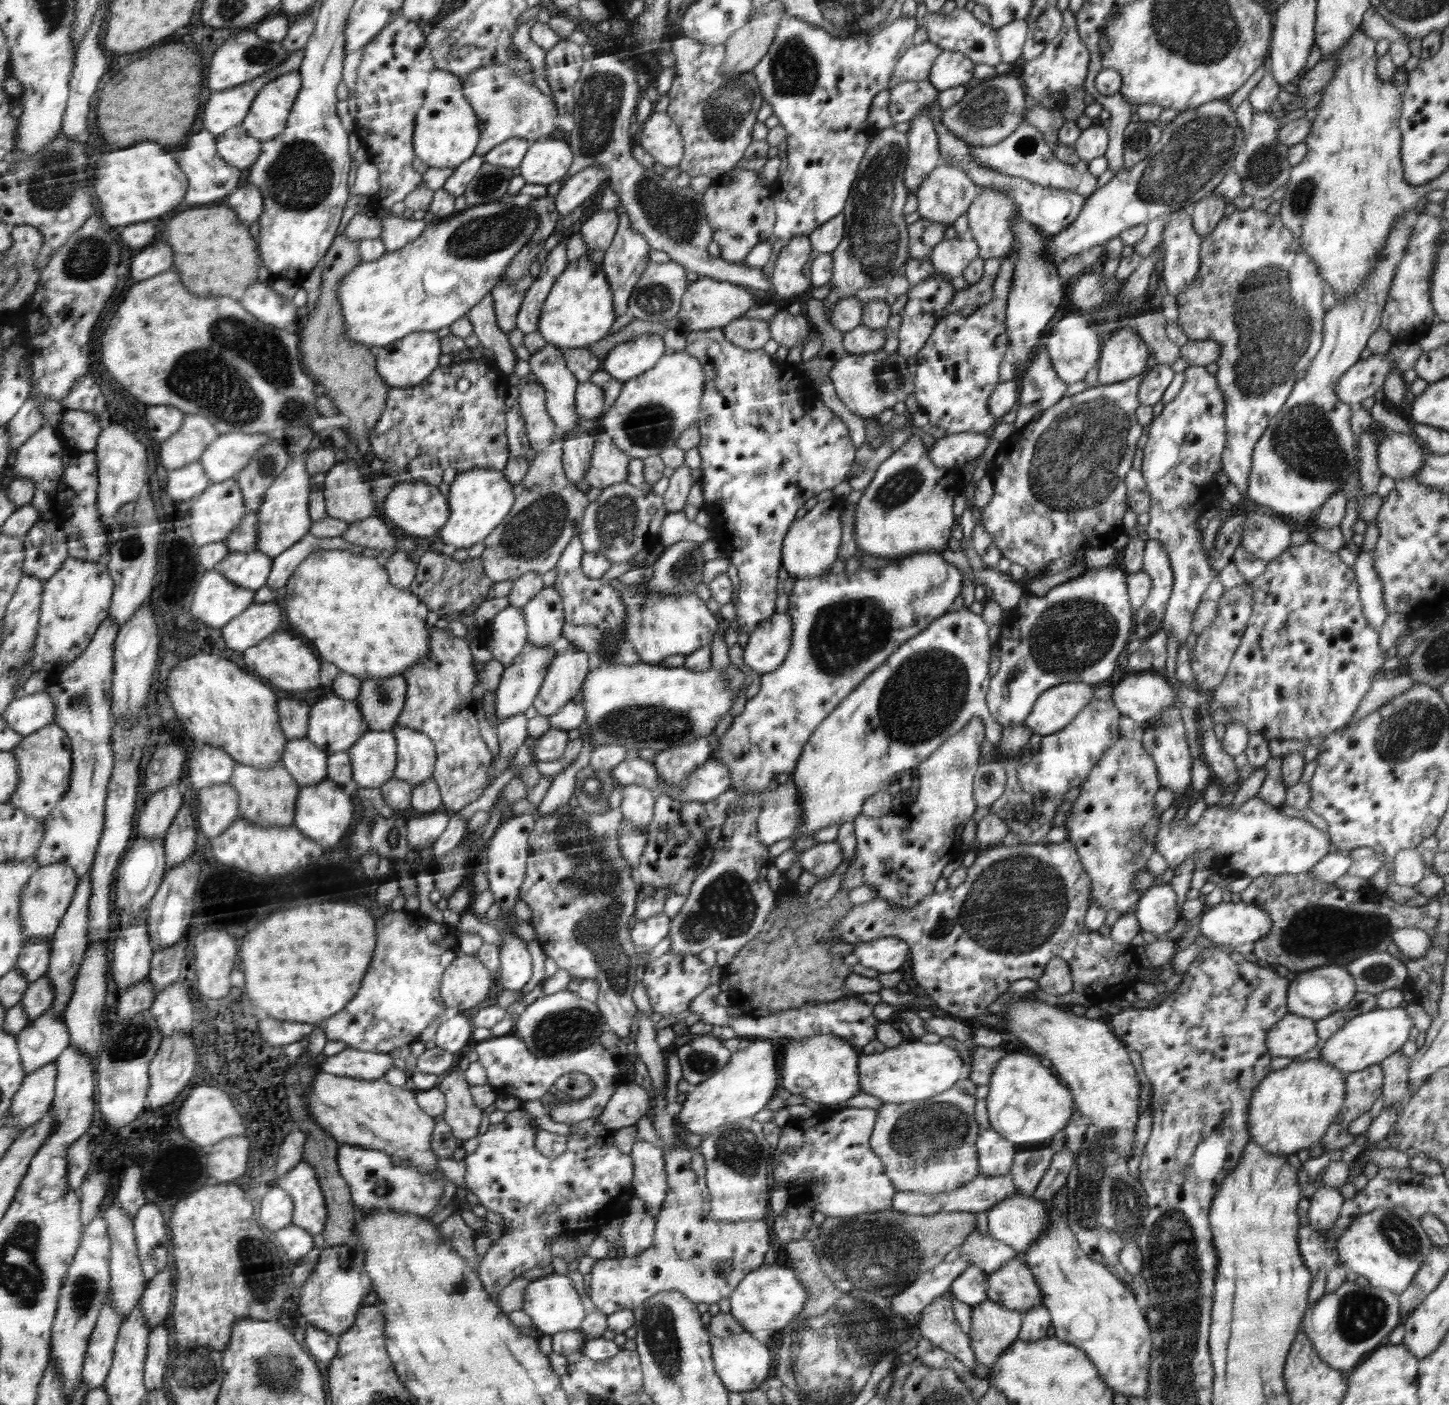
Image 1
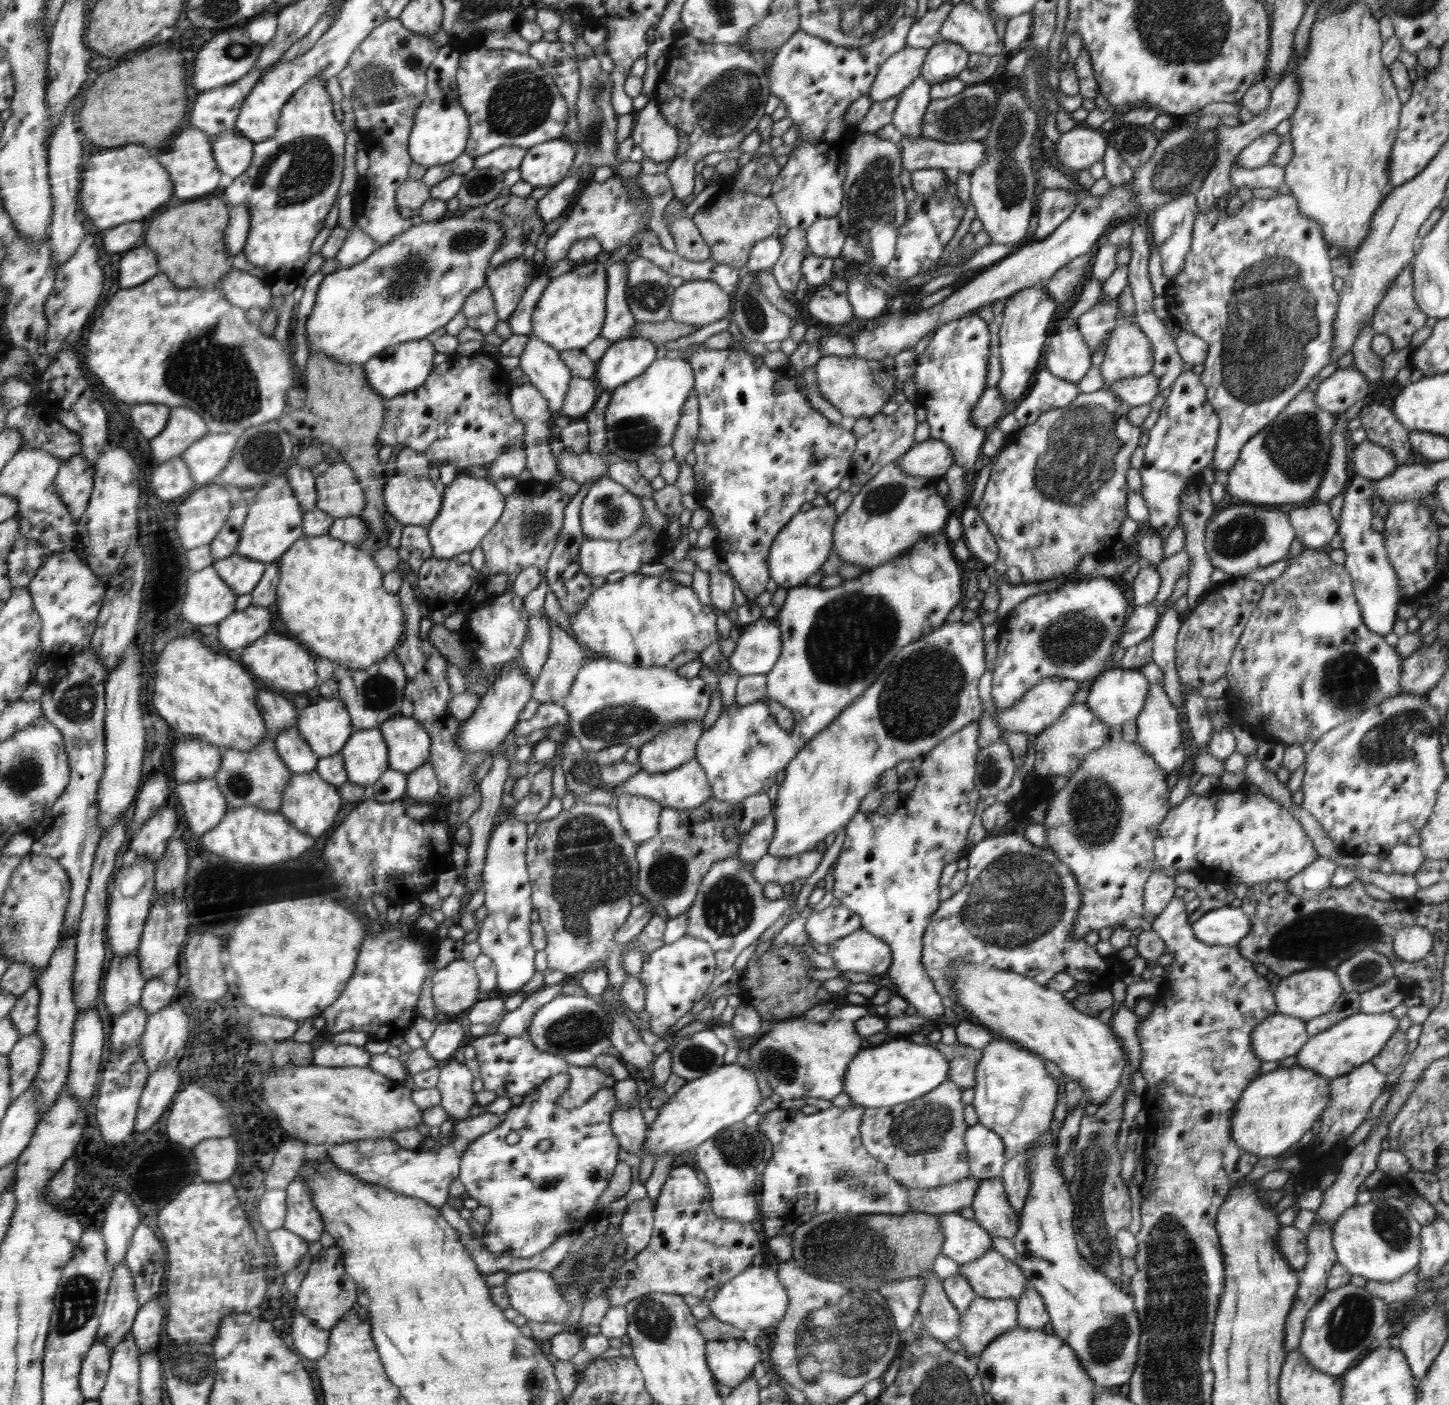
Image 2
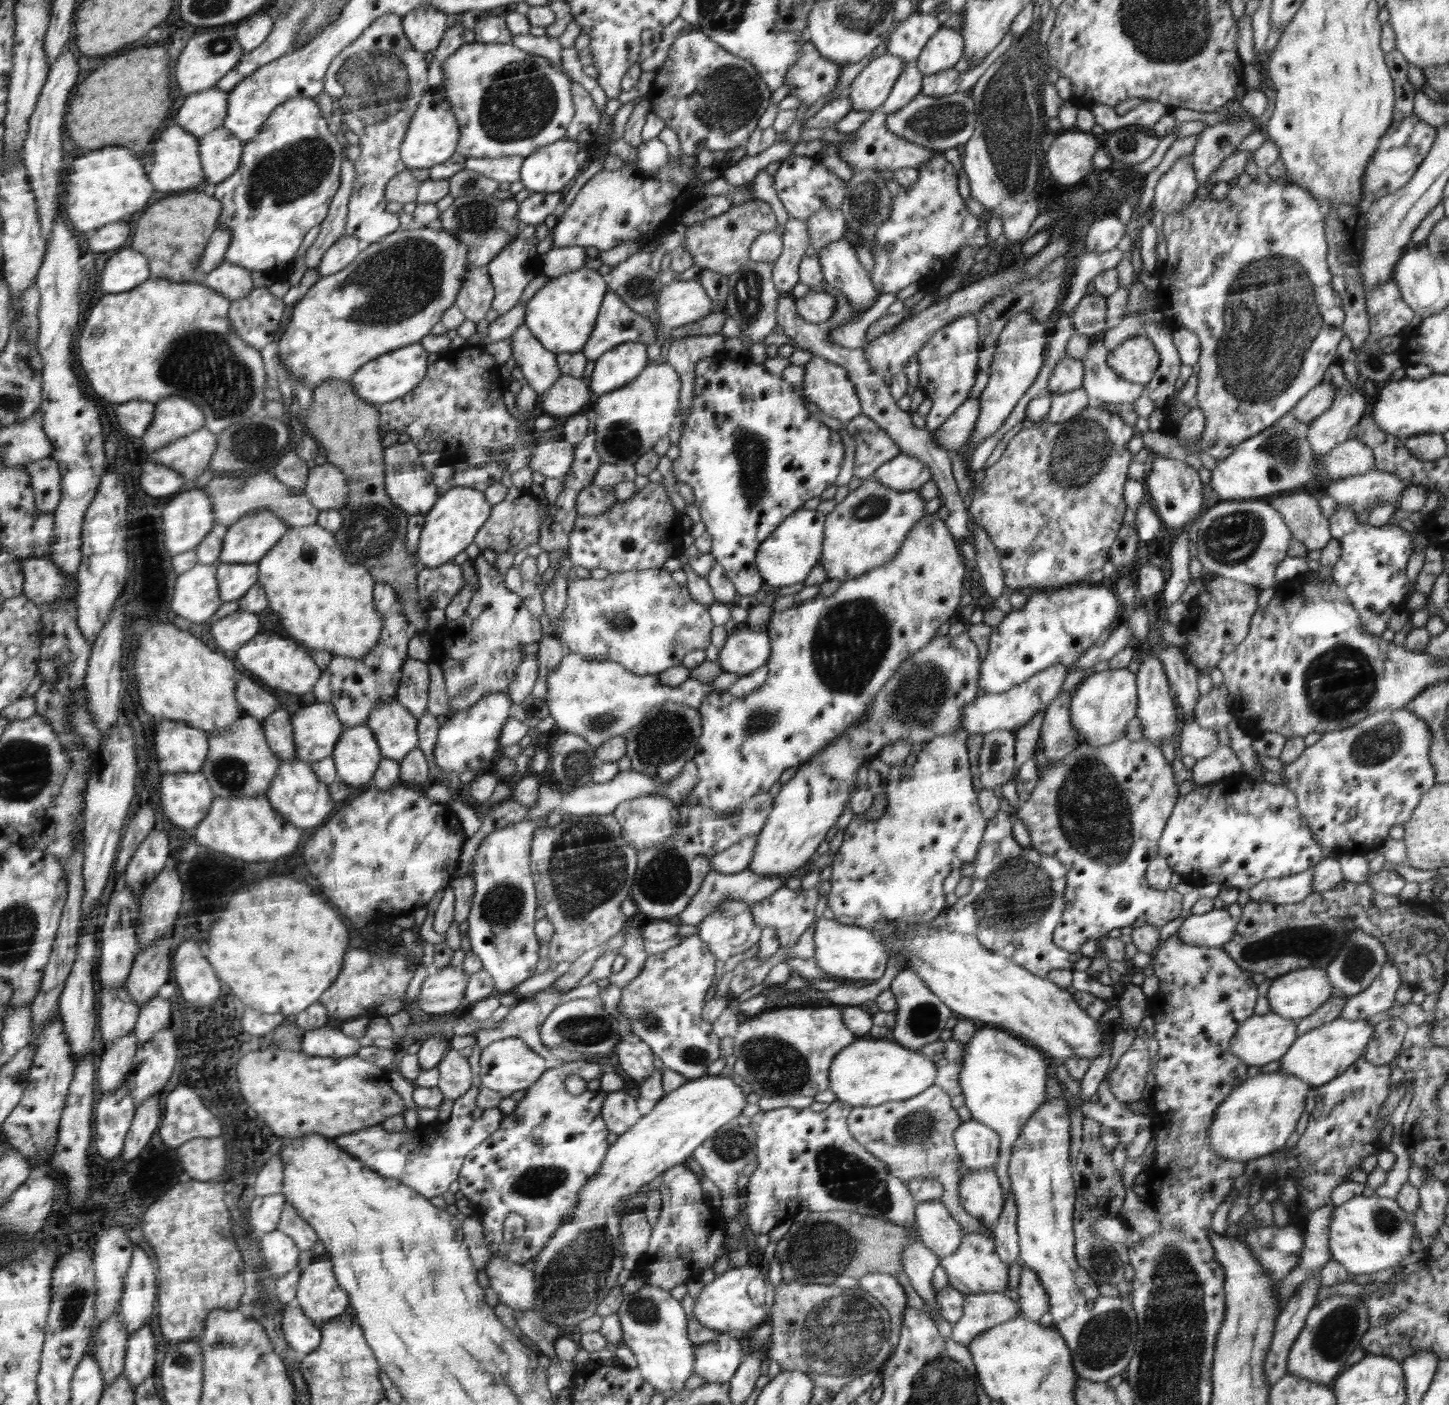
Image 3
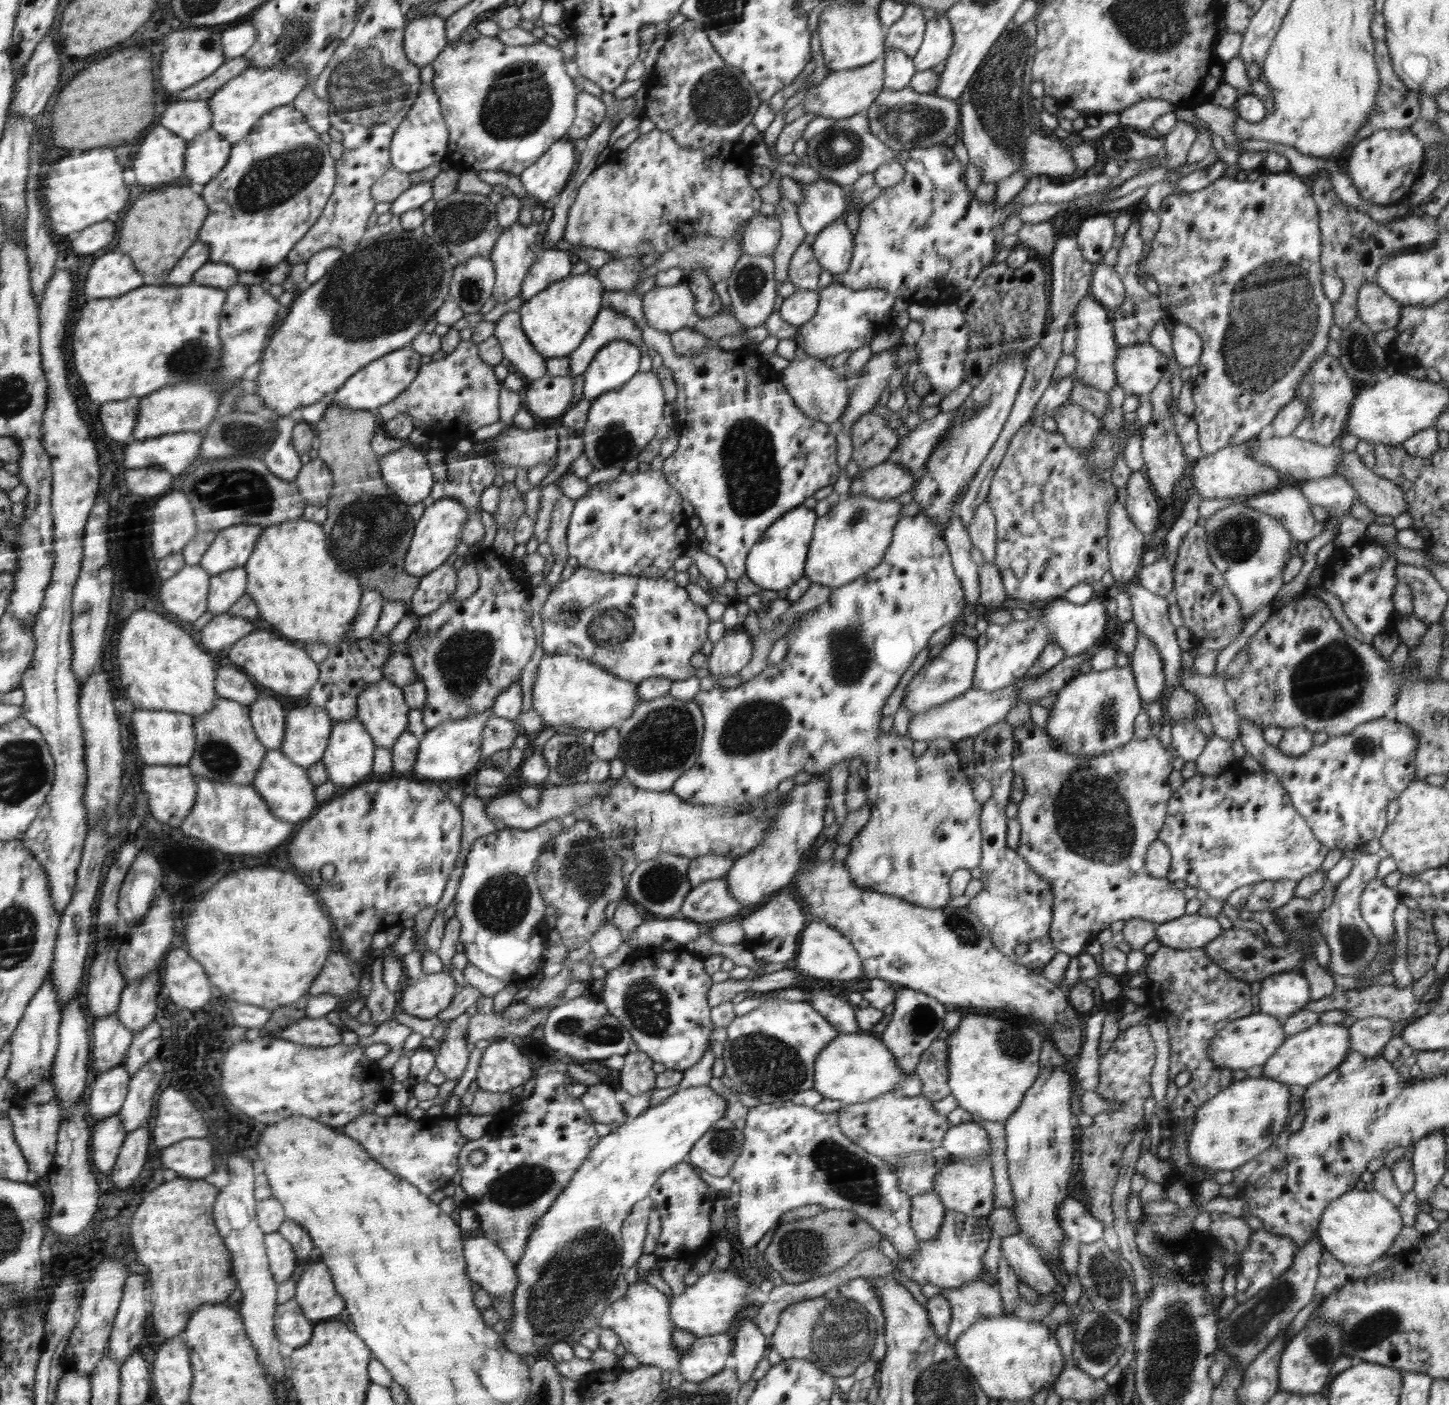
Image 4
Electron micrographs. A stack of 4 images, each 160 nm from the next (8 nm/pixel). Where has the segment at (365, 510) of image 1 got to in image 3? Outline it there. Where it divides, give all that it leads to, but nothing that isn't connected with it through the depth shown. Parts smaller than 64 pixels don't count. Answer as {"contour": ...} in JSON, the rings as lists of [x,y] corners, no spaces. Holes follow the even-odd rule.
{"contour":[[[326,463],[310,469],[303,492],[319,510],[345,508],[349,502],[348,478],[341,468]]]}

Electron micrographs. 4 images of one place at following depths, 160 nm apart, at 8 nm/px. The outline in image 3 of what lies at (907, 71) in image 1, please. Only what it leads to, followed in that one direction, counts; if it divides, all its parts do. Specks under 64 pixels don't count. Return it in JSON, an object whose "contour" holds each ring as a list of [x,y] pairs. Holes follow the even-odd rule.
{"contour":[[[888,53],[869,62],[846,90],[851,110],[877,109],[888,98],[891,88],[906,64],[907,62],[899,56]]]}

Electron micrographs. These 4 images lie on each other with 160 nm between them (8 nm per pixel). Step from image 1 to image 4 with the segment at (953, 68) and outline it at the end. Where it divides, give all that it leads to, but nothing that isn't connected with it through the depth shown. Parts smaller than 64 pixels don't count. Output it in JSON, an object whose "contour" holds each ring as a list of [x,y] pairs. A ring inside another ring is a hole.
{"contour":[[[938,13],[938,17],[926,21],[922,44],[912,57],[917,71],[940,68],[950,54],[954,42],[951,22]]]}

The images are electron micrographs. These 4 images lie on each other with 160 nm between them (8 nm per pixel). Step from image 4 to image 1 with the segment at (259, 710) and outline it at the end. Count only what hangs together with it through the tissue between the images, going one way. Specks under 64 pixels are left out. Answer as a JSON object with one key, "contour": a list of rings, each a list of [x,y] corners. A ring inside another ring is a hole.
{"contour":[[[306,737],[289,739],[282,764],[303,786],[318,784],[327,778],[329,755]]]}

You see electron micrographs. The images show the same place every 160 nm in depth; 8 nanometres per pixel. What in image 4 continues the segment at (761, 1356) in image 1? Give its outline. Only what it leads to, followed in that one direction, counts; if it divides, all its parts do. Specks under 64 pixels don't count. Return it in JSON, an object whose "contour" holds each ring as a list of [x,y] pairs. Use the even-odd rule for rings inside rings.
{"contour":[[[727,1333],[698,1337],[681,1358],[681,1375],[684,1381],[702,1382],[724,1370],[724,1362],[732,1351],[732,1338]]]}

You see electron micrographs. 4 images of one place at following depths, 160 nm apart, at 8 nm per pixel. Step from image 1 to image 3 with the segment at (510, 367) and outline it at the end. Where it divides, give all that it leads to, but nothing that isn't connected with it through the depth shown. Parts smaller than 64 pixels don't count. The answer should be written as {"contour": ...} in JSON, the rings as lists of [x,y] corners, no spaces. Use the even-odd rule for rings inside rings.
{"contour":[[[471,267],[455,304],[466,319],[477,325],[490,310],[494,295],[494,287],[486,269]]]}

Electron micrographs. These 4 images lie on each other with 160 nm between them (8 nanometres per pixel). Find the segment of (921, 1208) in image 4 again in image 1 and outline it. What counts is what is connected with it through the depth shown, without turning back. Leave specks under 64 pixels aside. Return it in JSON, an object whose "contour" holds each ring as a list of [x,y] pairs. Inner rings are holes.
{"contour":[[[977,1228],[965,1238],[958,1249],[959,1256],[965,1258],[970,1265],[985,1270],[986,1273],[993,1273],[1004,1262],[1020,1256],[1015,1248],[992,1238],[990,1235],[982,1235]]]}

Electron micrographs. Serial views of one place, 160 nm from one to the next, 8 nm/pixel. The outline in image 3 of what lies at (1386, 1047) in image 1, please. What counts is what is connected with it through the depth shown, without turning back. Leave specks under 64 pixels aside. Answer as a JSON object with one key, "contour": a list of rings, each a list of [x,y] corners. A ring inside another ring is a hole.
{"contour":[[[1338,1017],[1306,1034],[1301,1034],[1279,1060],[1279,1071],[1297,1076],[1312,1087],[1326,1085],[1326,1082],[1342,1074],[1363,1056],[1366,1044],[1373,1037],[1374,1027],[1375,1024],[1362,1019],[1346,1020]]]}

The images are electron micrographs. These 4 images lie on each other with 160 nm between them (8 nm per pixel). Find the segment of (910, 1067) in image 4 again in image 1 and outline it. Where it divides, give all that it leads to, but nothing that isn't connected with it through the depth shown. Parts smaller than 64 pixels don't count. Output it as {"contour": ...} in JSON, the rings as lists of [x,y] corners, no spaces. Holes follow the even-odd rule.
{"contour":[[[974,717],[960,732],[945,740],[918,768],[919,788],[916,802],[905,811],[886,814],[880,818],[859,815],[854,819],[856,852],[842,876],[840,891],[852,891],[868,885],[878,891],[877,898],[887,900],[899,910],[910,910],[923,898],[934,893],[936,882],[949,862],[960,858],[962,832],[977,810],[973,797],[973,780],[981,763],[981,744],[985,741],[985,724]]]}

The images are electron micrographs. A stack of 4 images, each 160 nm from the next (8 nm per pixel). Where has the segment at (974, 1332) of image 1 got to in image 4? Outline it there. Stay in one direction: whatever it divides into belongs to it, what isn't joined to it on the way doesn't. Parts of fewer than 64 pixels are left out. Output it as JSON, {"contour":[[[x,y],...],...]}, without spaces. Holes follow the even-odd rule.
{"contour":[[[982,1279],[943,1289],[941,1296],[946,1297],[952,1306],[952,1321],[944,1338],[949,1343],[960,1338],[974,1322],[982,1318],[1006,1315],[998,1286],[990,1286]]]}

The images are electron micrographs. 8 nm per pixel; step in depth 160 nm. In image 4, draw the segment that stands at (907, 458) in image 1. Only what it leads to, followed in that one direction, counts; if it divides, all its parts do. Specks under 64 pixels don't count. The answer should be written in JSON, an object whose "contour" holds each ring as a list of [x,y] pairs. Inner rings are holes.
{"contour":[[[850,494],[842,496],[837,505],[817,521],[813,533],[812,546],[807,558],[804,576],[811,584],[822,584],[830,588],[849,585],[858,577],[864,576],[869,570],[876,568],[882,562],[882,557],[892,540],[894,525],[900,517],[900,505],[896,499],[878,500],[869,494]]]}

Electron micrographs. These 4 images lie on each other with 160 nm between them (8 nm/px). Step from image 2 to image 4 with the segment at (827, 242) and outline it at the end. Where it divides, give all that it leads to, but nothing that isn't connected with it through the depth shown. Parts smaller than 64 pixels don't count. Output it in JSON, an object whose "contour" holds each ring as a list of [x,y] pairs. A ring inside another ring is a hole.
{"contour":[[[804,177],[801,186],[804,186],[805,200],[796,207],[808,234],[820,234],[826,225],[848,212],[850,199],[840,185],[822,178],[809,184]]]}

